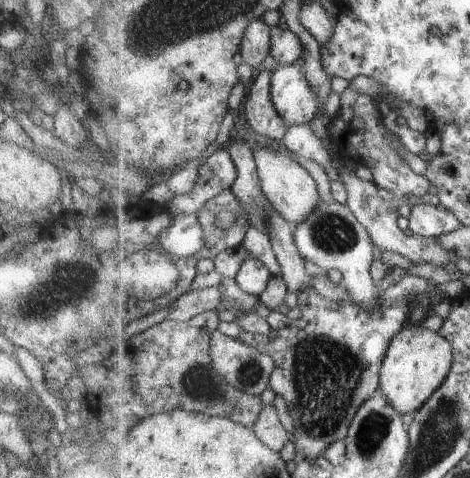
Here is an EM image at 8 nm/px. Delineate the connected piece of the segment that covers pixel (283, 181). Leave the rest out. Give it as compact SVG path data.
M259 146L254 150L254 157L265 196L277 212L281 212L293 226L299 226L321 202L317 182L303 166L299 165L295 159L289 158L283 151Z

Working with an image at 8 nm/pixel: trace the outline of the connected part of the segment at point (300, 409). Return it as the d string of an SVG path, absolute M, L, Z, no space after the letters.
M311 286L304 288L298 295L298 308L301 315L298 319L291 321L283 330L271 330L267 336L251 334L242 331L237 340L246 342L268 354L275 361L275 370L271 374L270 388L285 400L289 418L293 420L295 430L292 433L297 439L295 441L296 458L313 462L321 458L321 454L333 442L345 441L349 427L359 408L372 399L380 390L380 370L383 366L383 358L387 354L387 348L394 336L397 336L409 320L409 299L401 299L393 306L383 306L379 310L361 308L358 304L347 301L323 298L324 296Z

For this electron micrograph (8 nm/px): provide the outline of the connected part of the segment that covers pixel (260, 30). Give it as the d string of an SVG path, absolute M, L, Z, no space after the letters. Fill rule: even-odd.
M261 18L253 20L245 32L240 54L251 68L262 67L263 60L270 54L272 26L267 26Z

